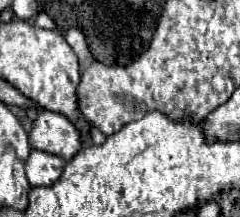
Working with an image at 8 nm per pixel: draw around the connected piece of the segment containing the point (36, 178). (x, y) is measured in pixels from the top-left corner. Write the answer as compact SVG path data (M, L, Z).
M31 149L25 171L31 187L49 187L57 183L57 179L63 173L63 167L65 167L65 161L61 157Z

